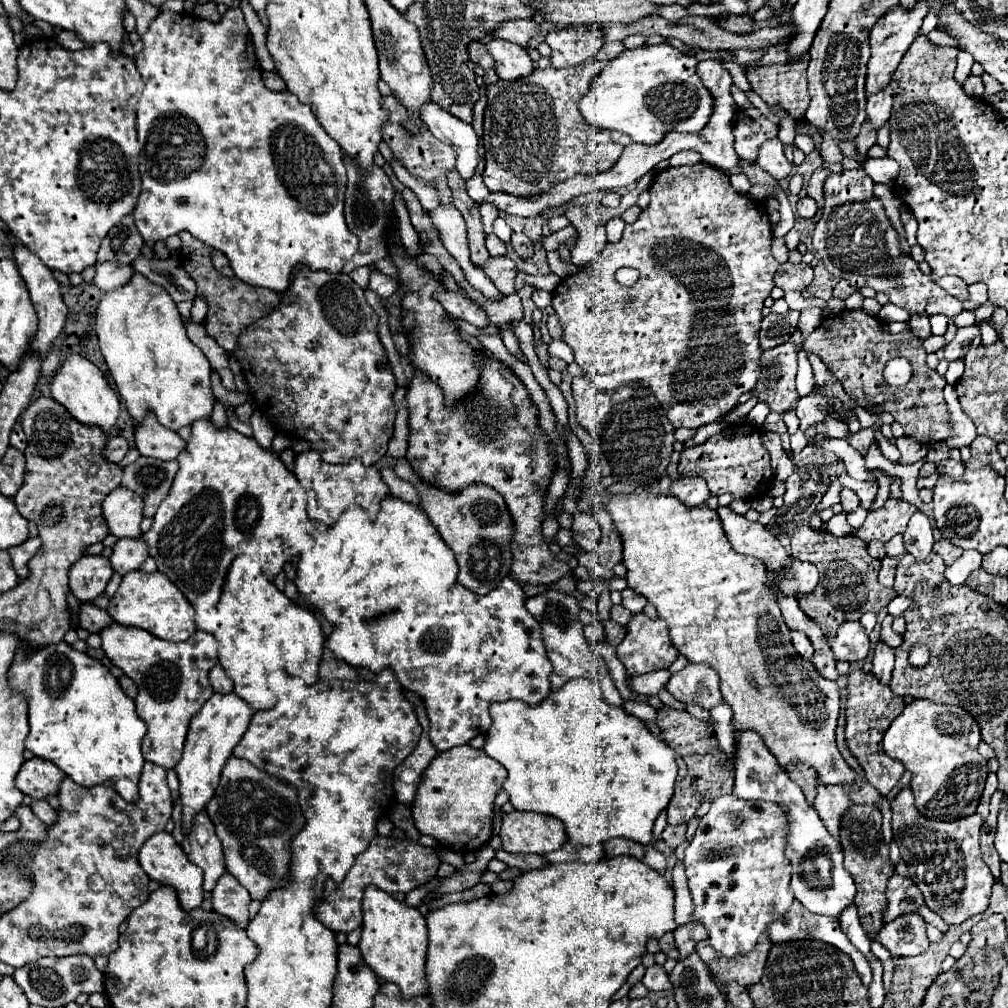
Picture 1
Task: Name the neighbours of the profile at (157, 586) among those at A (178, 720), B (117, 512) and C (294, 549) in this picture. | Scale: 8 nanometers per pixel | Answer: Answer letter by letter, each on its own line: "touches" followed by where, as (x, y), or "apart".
A: touches (152, 633)
B: apart
C: touches (183, 595)

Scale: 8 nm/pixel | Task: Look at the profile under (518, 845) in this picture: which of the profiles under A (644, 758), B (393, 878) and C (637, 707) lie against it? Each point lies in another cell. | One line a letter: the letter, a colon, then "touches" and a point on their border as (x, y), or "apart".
A: touches (549, 815)
B: apart
C: apart

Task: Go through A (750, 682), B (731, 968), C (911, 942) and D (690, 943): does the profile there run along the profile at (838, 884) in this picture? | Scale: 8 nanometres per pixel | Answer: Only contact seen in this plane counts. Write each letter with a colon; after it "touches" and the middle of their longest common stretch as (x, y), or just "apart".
A: touches (765, 745)
B: apart
C: apart
D: apart

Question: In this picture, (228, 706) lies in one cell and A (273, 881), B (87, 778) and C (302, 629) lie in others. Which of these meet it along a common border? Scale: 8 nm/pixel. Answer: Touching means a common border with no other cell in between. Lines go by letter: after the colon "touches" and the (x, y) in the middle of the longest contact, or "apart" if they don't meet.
A: touches (218, 781)
B: apart
C: touches (244, 699)

